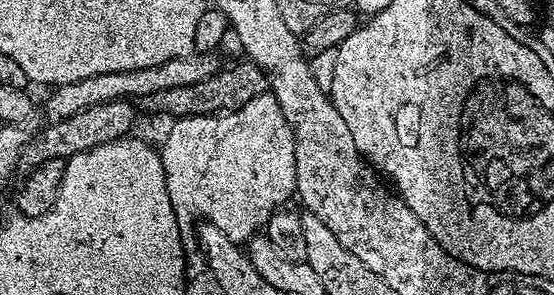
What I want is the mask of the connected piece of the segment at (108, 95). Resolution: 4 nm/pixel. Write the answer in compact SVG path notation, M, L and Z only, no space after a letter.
M214 52L191 53L187 57L174 57L171 61L157 63L157 67L141 67L133 71L113 71L93 75L89 79L81 79L77 83L60 85L50 90L51 98L47 101L48 118L60 121L69 115L77 115L97 103L122 101L124 99L138 99L145 95L155 95L157 91L169 91L169 87L189 87L209 79L219 72L221 62L215 58Z

